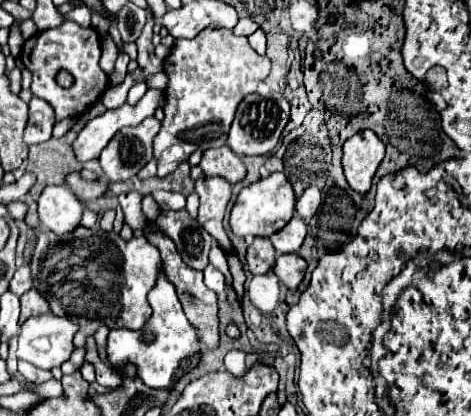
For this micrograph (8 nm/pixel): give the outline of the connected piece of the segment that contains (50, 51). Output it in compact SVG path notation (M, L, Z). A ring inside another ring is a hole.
M65 23L63 31L59 27L55 27L55 29L37 33L35 37L25 41L23 53L21 53L25 67L33 73L33 83L31 83L33 95L41 97L53 105L57 121L61 121L65 117L83 115L87 111L87 107L93 105L101 97L101 93L107 89L109 79L99 67L99 57L101 57L101 43L99 43L97 31L91 27L83 29L75 23ZM59 71L71 71L71 75L75 77L73 87L63 89L57 85L55 75Z

